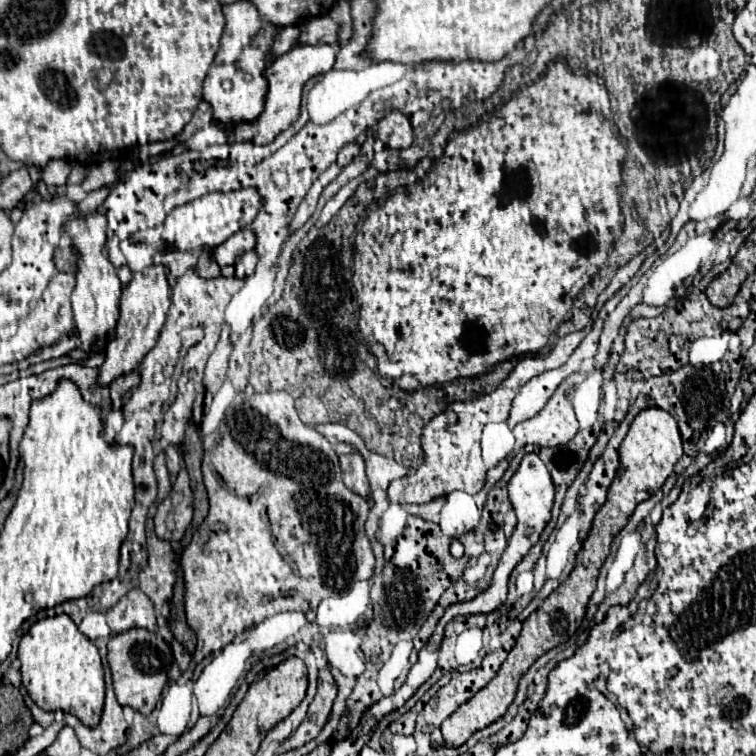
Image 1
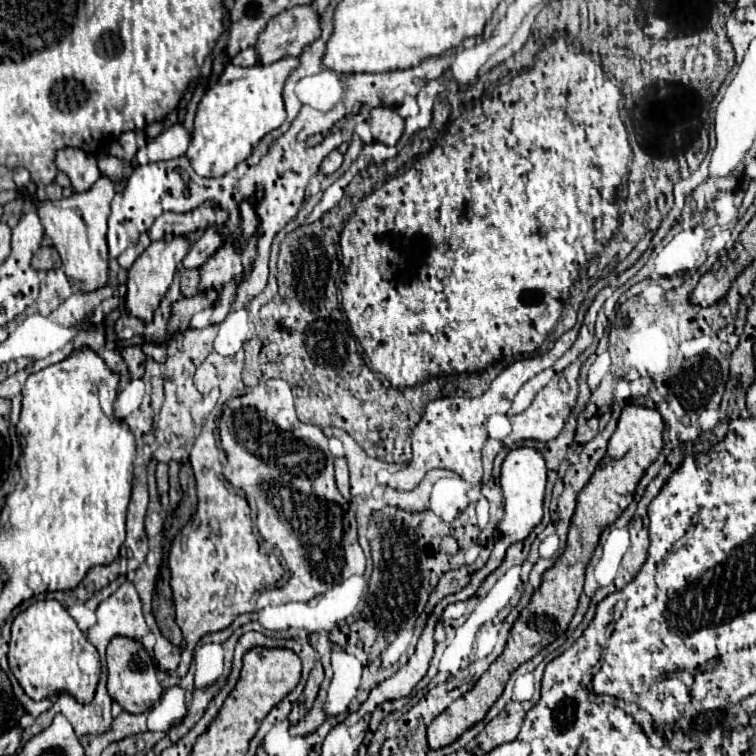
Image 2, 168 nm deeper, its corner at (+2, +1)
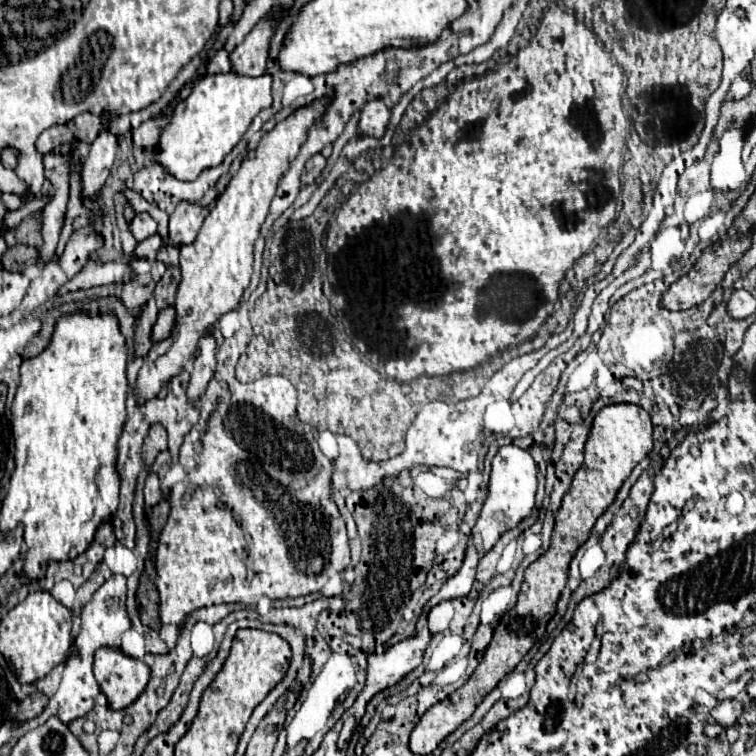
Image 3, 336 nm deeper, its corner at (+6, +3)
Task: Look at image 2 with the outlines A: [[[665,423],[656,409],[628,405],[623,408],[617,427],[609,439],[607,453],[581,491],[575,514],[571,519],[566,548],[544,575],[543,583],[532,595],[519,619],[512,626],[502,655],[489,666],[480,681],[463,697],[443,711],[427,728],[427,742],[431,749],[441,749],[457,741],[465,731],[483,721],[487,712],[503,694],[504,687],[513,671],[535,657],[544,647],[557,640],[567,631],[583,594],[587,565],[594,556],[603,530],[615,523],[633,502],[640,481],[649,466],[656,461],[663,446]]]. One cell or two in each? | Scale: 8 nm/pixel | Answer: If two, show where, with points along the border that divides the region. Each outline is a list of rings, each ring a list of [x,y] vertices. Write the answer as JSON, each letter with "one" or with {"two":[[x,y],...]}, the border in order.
{"A":"one"}

